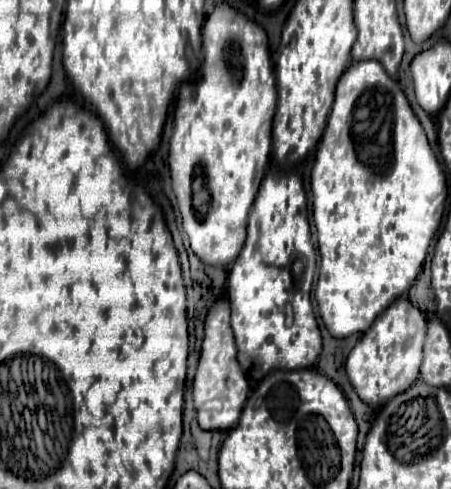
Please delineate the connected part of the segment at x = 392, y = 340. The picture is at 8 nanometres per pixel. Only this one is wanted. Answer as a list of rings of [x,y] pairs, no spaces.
[[[406,297],[396,299],[386,311],[382,311],[382,315],[378,315],[346,359],[348,379],[366,405],[382,407],[416,383],[420,375],[424,337],[426,317]]]

